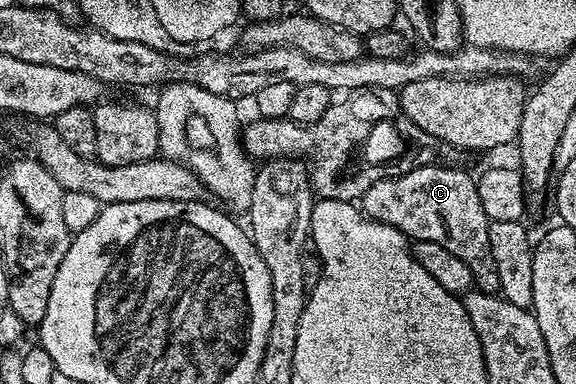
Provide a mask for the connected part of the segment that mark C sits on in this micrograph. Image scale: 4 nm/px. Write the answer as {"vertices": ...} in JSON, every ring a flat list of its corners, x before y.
{"vertices":[[415,166,404,174,392,173,385,180,377,180,377,184,373,184,373,188,369,188,369,192,363,194,361,209,367,217,397,228,409,240,435,241,443,245,469,266,474,285,480,291,487,294,498,291,497,264,493,264,493,248,489,248,489,219,485,216,485,208,481,208,479,183,474,177,470,178,465,171,458,170,455,166]]}

